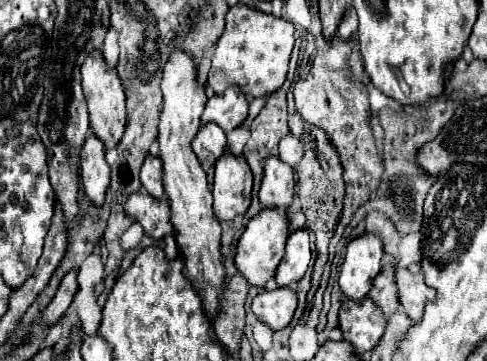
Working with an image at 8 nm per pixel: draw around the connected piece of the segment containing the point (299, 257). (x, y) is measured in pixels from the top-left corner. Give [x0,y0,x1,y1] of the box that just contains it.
[276,230,310,286]

